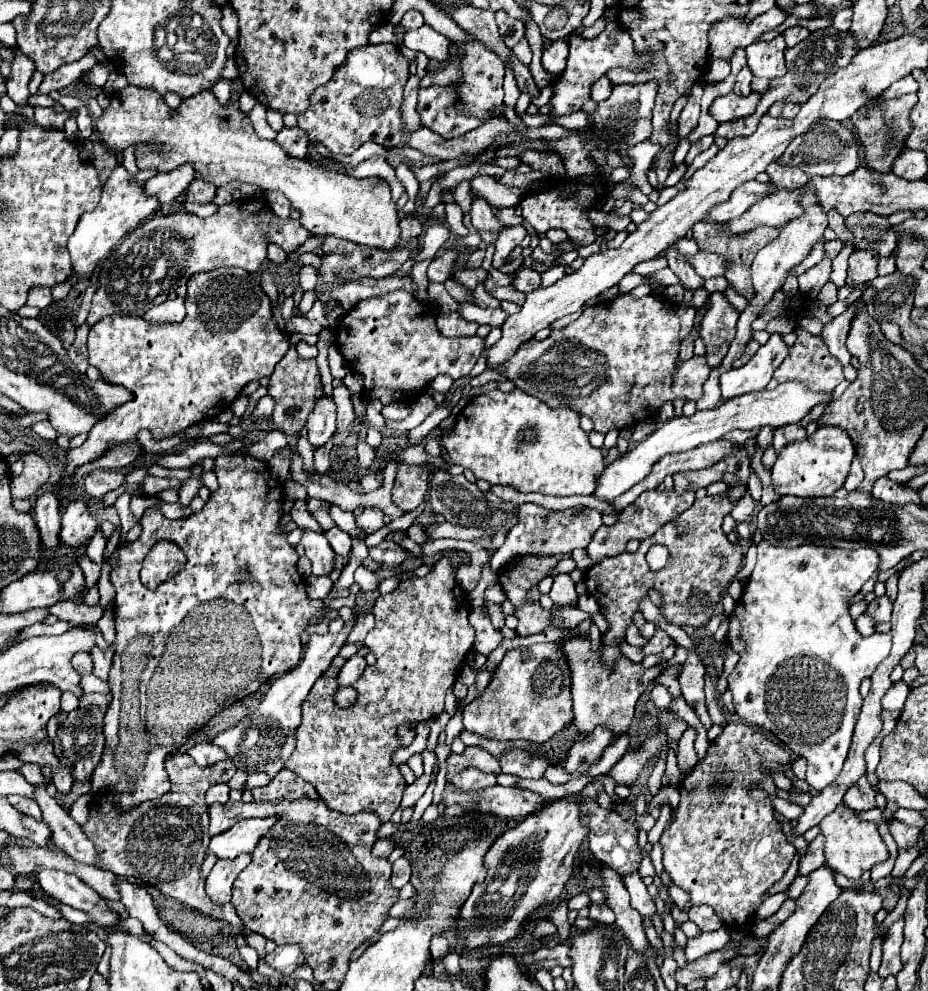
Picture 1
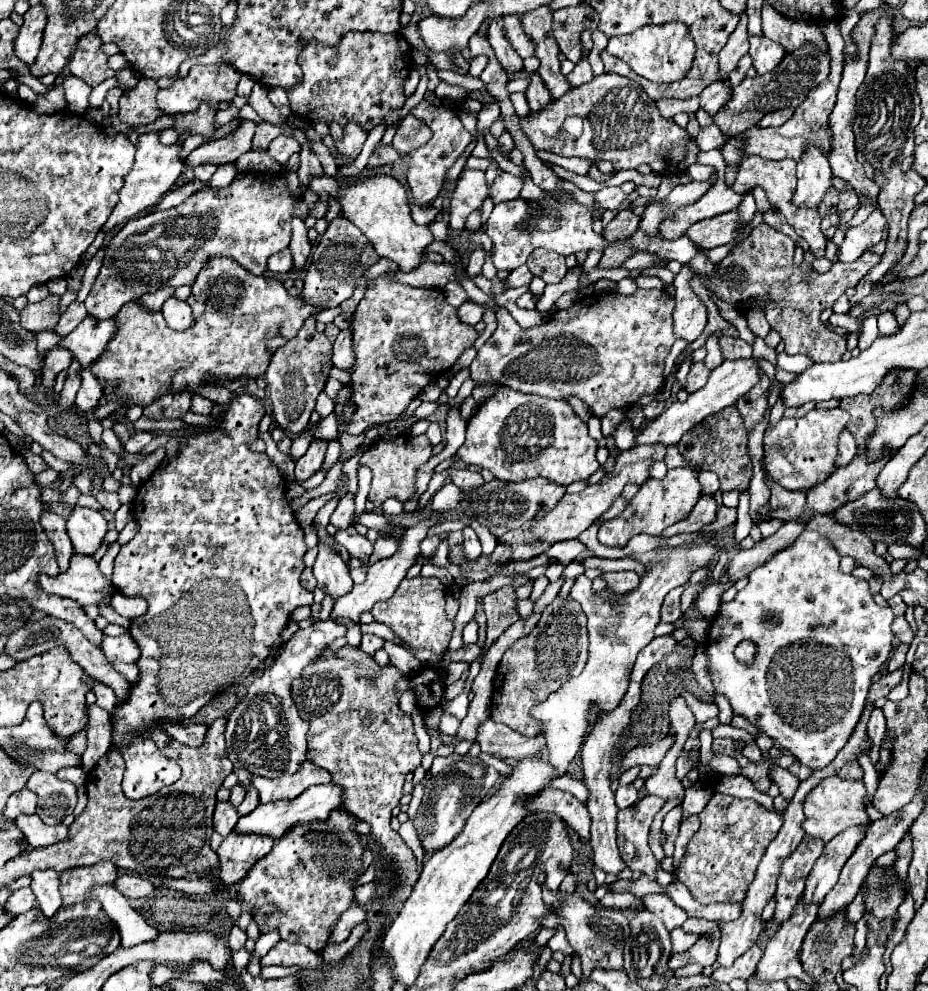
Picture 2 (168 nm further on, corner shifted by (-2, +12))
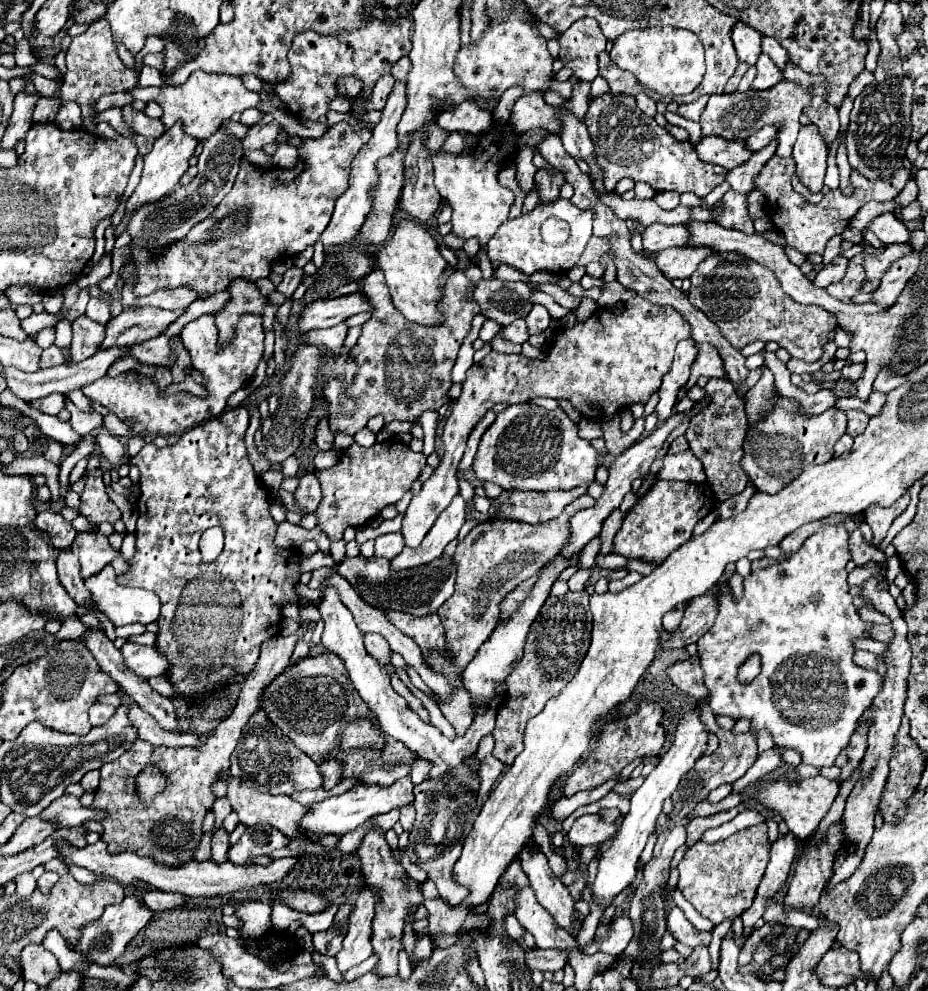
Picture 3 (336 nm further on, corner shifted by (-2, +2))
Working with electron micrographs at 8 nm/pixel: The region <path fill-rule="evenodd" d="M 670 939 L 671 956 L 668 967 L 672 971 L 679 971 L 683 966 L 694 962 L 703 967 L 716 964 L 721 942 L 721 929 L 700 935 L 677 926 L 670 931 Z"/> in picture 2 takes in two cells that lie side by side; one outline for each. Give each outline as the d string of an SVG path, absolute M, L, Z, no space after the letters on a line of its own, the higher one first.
M677 926L670 931L671 953L678 954L689 950L700 937L698 933L688 932Z
M721 929L715 932L706 932L698 938L697 942L689 950L678 954L671 953L668 967L672 971L679 971L689 963L700 964L700 966L713 966L717 959L718 947L721 942Z

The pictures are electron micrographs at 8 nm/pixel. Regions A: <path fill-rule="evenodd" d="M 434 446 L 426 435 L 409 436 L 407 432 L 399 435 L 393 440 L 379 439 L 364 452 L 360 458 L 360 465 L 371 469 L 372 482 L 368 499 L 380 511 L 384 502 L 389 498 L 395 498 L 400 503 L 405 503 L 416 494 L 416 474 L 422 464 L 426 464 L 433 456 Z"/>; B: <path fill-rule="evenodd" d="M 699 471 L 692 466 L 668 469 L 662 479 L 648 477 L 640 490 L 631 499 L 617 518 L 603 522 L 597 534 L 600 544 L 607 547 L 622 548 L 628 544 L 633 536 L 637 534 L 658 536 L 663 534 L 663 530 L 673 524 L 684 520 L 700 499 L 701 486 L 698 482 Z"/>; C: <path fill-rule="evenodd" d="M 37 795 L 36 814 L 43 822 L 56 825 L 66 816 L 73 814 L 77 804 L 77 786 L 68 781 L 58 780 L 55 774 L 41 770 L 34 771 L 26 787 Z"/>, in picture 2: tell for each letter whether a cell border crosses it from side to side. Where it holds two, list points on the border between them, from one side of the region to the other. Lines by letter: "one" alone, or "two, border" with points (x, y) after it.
A: one
B: one
C: one

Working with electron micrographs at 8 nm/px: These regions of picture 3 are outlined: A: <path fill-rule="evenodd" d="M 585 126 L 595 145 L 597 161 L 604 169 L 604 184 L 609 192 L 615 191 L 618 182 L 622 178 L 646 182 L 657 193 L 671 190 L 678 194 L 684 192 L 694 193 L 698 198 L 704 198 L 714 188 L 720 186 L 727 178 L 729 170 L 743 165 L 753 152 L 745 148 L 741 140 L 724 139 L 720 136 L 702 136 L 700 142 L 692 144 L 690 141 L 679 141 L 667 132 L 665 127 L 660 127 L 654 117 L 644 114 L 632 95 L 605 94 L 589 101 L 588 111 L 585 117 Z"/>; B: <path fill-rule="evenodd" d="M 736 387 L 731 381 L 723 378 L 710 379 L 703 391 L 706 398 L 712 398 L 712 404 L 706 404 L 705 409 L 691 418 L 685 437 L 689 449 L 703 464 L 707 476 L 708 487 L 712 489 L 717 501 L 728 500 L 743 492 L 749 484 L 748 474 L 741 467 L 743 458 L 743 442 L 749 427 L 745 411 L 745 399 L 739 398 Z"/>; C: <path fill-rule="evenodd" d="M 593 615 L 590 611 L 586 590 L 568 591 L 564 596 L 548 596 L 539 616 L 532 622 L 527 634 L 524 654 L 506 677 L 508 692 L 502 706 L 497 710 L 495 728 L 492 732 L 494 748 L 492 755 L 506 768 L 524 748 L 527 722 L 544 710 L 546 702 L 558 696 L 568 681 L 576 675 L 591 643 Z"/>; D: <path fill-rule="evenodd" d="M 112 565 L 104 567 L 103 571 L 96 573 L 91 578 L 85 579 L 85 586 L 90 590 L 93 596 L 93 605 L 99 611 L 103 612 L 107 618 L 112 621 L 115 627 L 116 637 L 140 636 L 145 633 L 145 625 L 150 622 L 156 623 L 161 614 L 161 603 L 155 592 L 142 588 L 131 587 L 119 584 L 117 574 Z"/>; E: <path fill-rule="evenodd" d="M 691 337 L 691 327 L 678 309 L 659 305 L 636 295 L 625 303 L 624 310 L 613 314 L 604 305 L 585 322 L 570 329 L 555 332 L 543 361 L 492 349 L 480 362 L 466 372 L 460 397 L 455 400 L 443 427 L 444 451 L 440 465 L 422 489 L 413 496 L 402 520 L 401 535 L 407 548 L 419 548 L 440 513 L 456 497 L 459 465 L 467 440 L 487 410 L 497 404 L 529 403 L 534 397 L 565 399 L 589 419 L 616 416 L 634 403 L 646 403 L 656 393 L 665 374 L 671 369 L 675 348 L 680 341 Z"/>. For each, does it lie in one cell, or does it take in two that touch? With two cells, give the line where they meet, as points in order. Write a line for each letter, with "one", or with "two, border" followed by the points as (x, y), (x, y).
A: two, border (693, 144), (693, 150), (700, 159), (711, 164), (720, 165), (728, 170)
B: one
C: one
D: two, border (144, 625), (136, 621), (116, 626)
E: one

